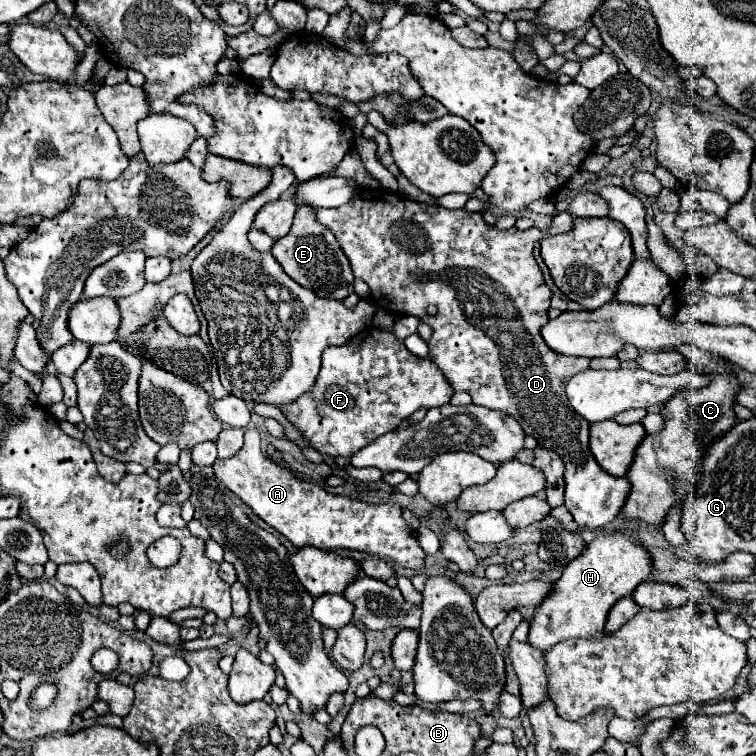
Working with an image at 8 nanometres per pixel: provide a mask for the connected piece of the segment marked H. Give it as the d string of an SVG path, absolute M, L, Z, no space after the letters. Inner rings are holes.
M620 531L600 533L576 559L568 563L562 577L554 583L552 595L540 607L536 607L534 619L530 623L528 643L532 643L536 649L548 651L552 645L566 639L600 635L608 609L620 597L630 595L636 585L648 581L650 573L652 555L638 537Z

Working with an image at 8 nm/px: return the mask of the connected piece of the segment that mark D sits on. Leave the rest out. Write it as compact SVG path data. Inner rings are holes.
M360 193L356 195L348 205L342 205L338 209L318 209L318 221L322 225L326 225L338 239L342 251L346 253L346 257L350 259L350 265L352 265L352 271L354 271L354 277L356 279L362 279L368 283L368 287L372 289L372 299L374 301L380 301L378 307L380 309L386 309L390 313L402 313L402 315L416 315L420 317L424 323L428 323L432 329L434 329L434 343L430 343L430 353L432 353L432 361L442 369L442 373L446 375L446 379L450 381L452 389L454 391L466 391L470 397L472 397L472 403L474 405L480 405L480 407L488 407L488 409L498 409L502 413L508 413L510 417L514 417L526 435L532 435L538 445L544 445L546 449L552 449L560 455L560 459L564 461L566 465L566 497L564 497L564 505L568 507L568 511L572 513L574 521L582 527L604 527L606 523L610 523L616 515L620 515L622 507L626 505L628 501L628 493L632 489L630 481L628 479L620 479L620 477L614 477L610 473L606 473L598 463L596 459L592 457L592 451L590 451L590 423L576 417L574 409L568 405L568 399L564 395L564 385L566 381L576 375L578 371L584 371L588 369L588 359L584 361L582 357L566 357L566 355L558 355L554 353L542 339L540 335L540 329L542 325L548 323L548 309L550 309L550 297L552 297L552 291L548 289L546 281L544 281L544 275L534 259L534 243L542 239L542 231L538 227L530 227L526 231L520 231L516 227L512 229L506 229L506 231L500 231L496 229L494 225L486 225L484 219L482 219L482 213L468 213L464 209L444 209L444 207L438 207L438 205L424 205L424 203L416 203L416 201L410 201L408 199L408 207L406 207L406 197L404 195L388 195L388 193ZM428 307L436 307L436 315L428 315L426 309Z

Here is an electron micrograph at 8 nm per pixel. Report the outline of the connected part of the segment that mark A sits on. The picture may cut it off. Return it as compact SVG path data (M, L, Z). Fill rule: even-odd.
M246 429L244 447L230 459L216 459L214 473L260 519L272 525L298 549L306 545L318 547L322 551L350 549L372 557L390 559L412 571L424 569L426 553L418 543L416 531L404 521L400 505L362 503L294 477L290 469L278 467L262 453L258 429Z

